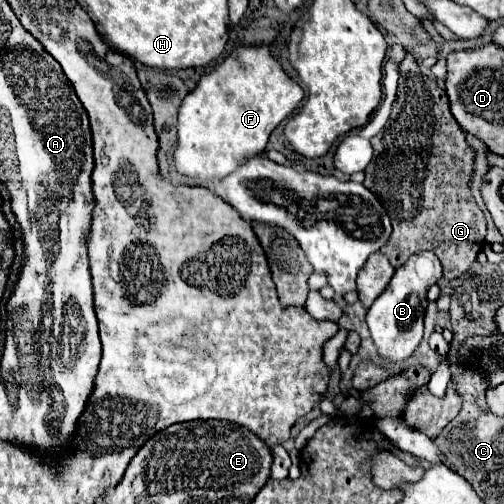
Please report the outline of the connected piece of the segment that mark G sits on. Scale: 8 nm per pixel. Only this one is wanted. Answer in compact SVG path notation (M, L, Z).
M407 54L405 62L401 62L399 66L399 86L397 98L391 106L391 116L383 130L375 138L371 138L371 146L375 154L373 162L369 162L369 166L365 168L363 184L379 198L379 202L385 206L391 218L393 234L389 244L381 248L381 252L389 258L391 266L399 268L411 254L431 250L439 256L443 264L445 280L455 280L457 276L465 274L469 266L475 262L485 242L485 216L481 208L475 204L475 198L469 190L469 182L475 170L473 166L475 152L467 144L461 126L457 124L449 110L449 98L445 98L445 90L439 90L437 84L433 82L423 82L423 74L413 54Z

